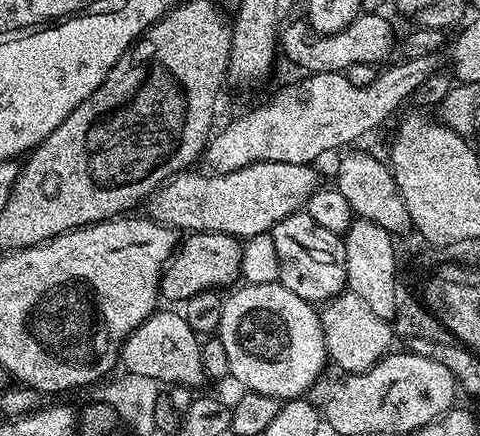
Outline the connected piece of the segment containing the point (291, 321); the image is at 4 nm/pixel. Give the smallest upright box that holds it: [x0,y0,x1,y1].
[216,281,328,403]

